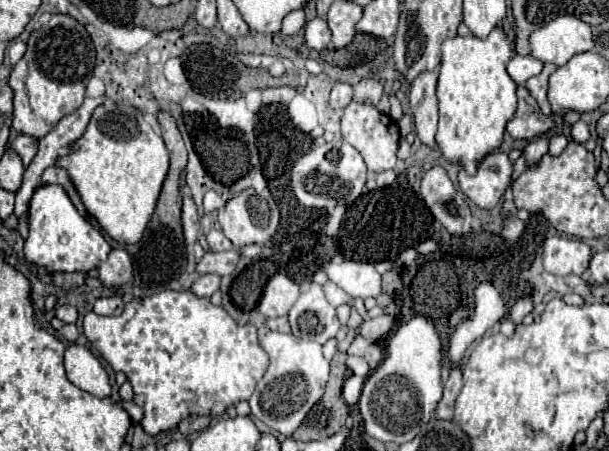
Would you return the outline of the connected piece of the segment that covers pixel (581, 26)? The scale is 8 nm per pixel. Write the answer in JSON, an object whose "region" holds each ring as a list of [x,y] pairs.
{"region":[[[555,18],[531,34],[531,54],[555,66],[567,64],[575,54],[593,50],[591,28],[579,18]]]}

